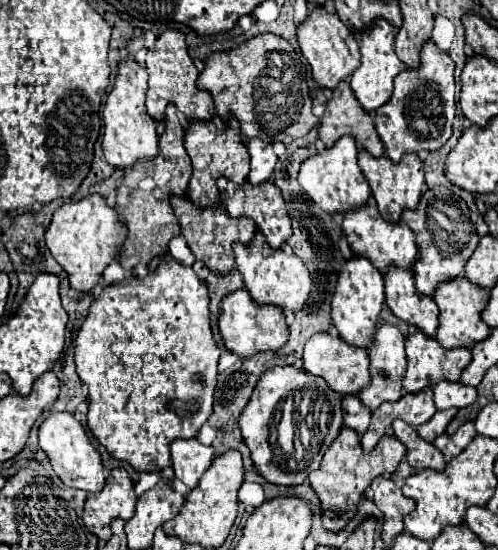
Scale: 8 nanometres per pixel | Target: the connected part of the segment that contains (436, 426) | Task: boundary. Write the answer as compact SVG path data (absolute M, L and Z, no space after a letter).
M457 408L437 410L429 422L425 422L425 424L421 424L421 426L417 428L419 436L421 436L421 438L425 438L427 442L433 442L433 440L435 440L435 436L439 436L439 434L443 434L443 432L445 432L447 424L451 422L451 418L453 418L455 414L457 414Z

